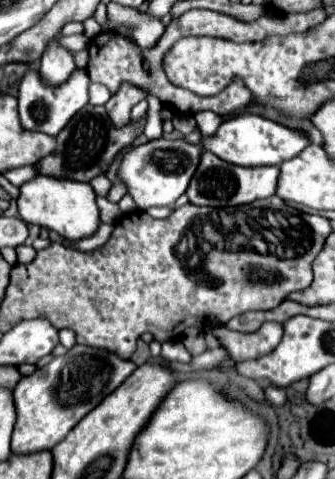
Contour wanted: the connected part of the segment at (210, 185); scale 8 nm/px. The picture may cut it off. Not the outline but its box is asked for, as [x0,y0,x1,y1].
[187,152,279,208]

